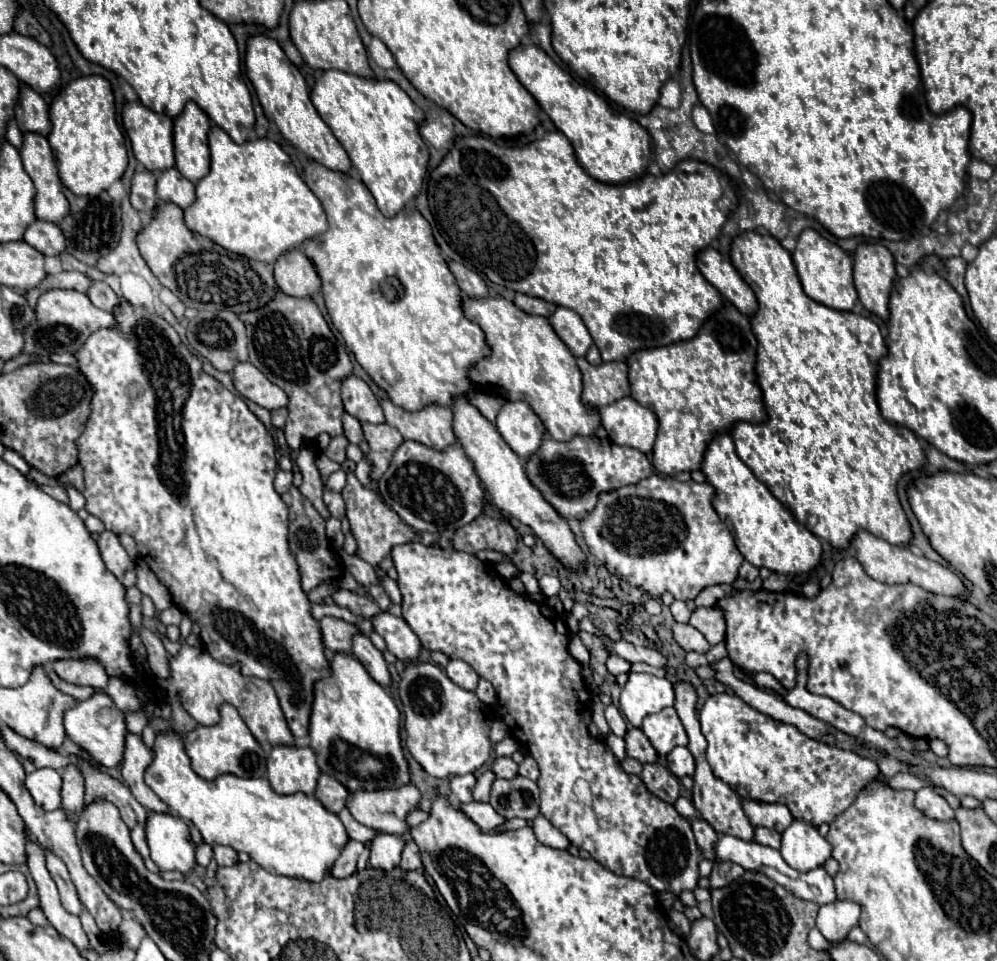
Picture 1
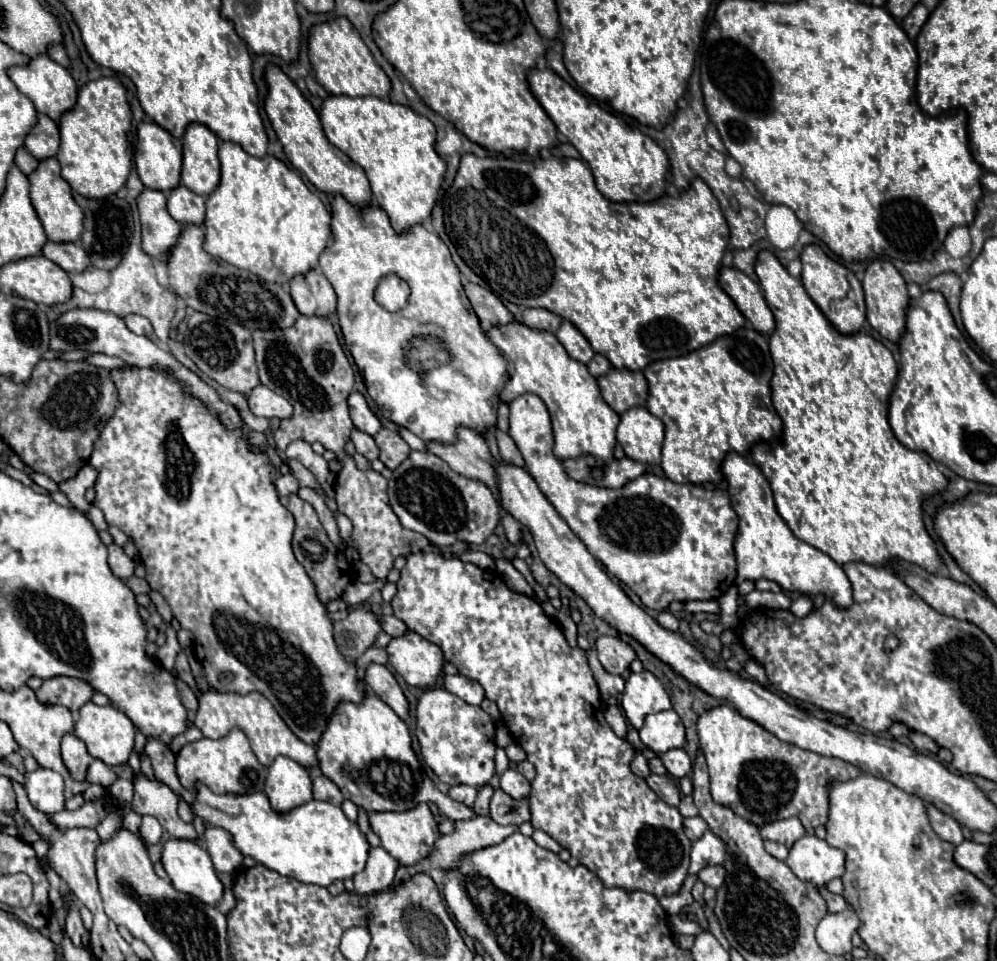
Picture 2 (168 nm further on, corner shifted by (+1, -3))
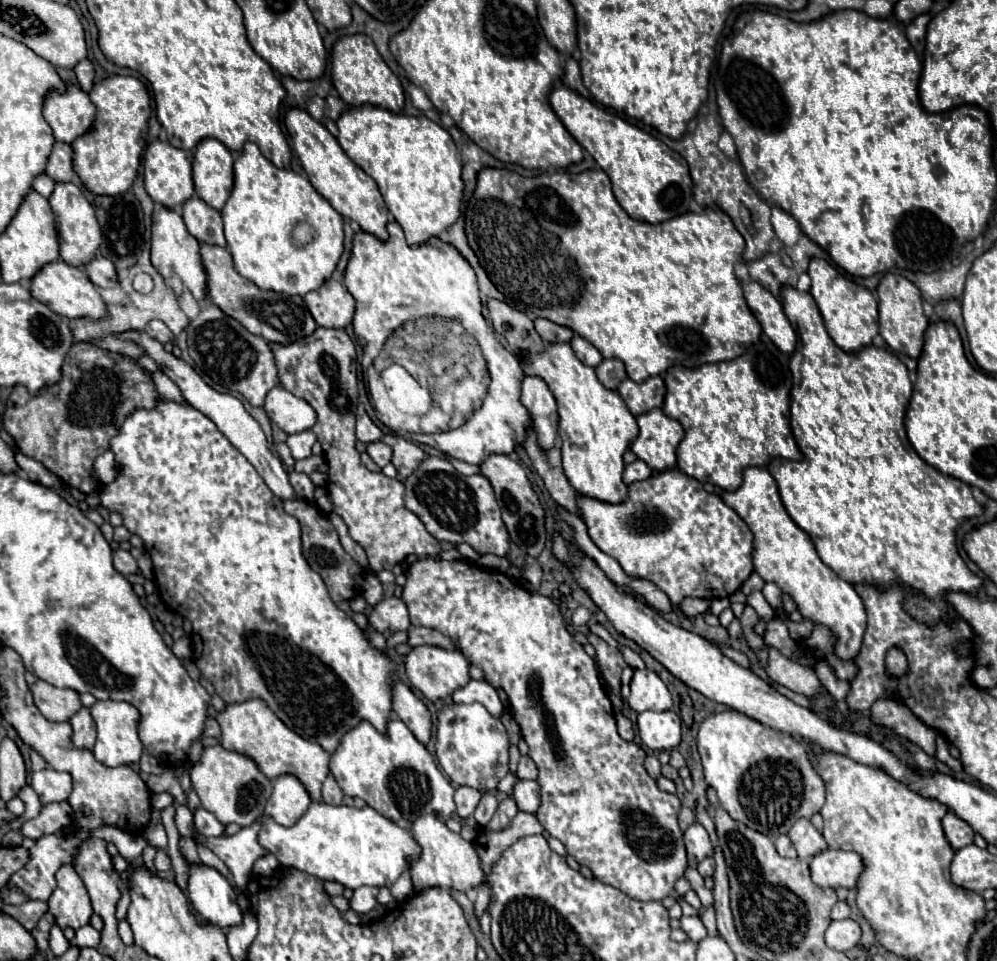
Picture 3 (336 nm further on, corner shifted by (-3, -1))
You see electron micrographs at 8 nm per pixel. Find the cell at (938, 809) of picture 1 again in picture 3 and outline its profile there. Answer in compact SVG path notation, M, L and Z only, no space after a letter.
M948 811L942 819L942 827L944 827L944 833L946 833L946 839L950 841L950 845L954 849L962 849L964 845L970 845L972 839L974 839L974 831L972 827L962 821L960 817L956 817L952 811Z

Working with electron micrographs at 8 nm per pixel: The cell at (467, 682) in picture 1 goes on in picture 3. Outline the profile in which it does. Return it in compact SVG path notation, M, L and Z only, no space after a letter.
M470 679L464 687L458 687L454 691L452 701L456 701L456 703L482 703L494 717L500 717L504 711L496 689L492 685L488 685L486 681Z

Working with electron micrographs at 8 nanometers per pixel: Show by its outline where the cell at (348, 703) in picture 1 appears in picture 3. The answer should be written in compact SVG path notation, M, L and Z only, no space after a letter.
M390 719L384 733L376 731L372 723L360 721L342 735L340 745L330 757L330 773L346 795L364 799L372 809L392 821L410 821L428 813L448 819L456 813L454 787L436 767L428 749L400 719Z

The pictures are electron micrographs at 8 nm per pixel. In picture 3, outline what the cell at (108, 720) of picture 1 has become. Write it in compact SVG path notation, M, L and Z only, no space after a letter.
M96 701L96 705L92 705L90 713L92 713L96 731L98 731L96 745L92 749L94 757L108 767L136 763L142 755L142 743L140 743L138 731L136 731L138 709L132 707L130 703L122 703L122 701Z

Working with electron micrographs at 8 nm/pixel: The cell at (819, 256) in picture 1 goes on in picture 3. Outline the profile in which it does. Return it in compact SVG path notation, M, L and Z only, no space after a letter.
M812 259L810 267L808 267L808 275L812 279L812 287L810 293L824 317L824 325L826 331L830 333L830 337L836 341L836 345L844 351L858 351L864 345L872 343L872 337L878 333L878 305L876 305L876 297L856 285L854 281L850 281L848 277L844 277L842 271L838 271L834 265L830 265L824 259Z

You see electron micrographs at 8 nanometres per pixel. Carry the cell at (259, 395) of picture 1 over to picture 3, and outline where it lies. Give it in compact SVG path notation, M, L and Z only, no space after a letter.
M280 385L268 391L262 409L270 417L270 421L276 423L286 433L306 431L316 421L314 409L304 399L294 397Z

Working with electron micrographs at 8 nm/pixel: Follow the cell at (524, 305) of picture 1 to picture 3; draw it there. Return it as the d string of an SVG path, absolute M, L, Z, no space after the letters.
M542 317L534 319L534 325L536 325L536 331L538 331L538 335L542 337L544 343L554 343L554 341L564 341L564 343L568 343L568 341L572 339L572 335L574 335L572 329L562 327L562 325L552 323L552 321L548 321L548 319L542 319Z

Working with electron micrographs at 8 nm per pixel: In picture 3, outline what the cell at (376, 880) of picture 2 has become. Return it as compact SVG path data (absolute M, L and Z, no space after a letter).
M368 885L356 889L354 895L352 895L352 899L350 899L352 911L356 911L356 913L368 913L368 911L372 911L378 905L376 903L378 891L380 891L380 887L368 887Z

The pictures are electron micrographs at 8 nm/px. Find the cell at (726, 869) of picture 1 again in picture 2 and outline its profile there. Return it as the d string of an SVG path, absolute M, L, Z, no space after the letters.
M708 865L698 873L698 879L704 885L710 885L710 887L718 889L722 885L722 881L724 881L724 867L722 865Z

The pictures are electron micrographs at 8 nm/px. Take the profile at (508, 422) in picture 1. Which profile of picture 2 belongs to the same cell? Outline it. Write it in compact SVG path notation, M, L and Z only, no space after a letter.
M524 393L520 397L516 397L512 403L510 403L510 437L516 441L524 461L526 461L526 471L534 477L534 481L538 483L540 491L546 495L546 499L554 505L554 509L560 513L560 517L568 523L568 527L582 539L582 543L588 547L588 551L598 559L602 561L602 565L606 567L608 573L612 573L616 579L620 579L626 587L630 587L646 607L650 609L658 609L658 611L664 611L672 601L692 601L692 599L718 599L722 597L736 581L736 557L734 557L734 539L738 535L738 515L736 511L732 509L730 505L730 497L728 497L728 491L724 489L716 489L716 491L710 491L710 489L704 489L702 485L692 485L692 483L686 483L686 485L678 485L674 481L670 481L668 477L658 477L658 475L652 475L652 473L644 473L642 477L626 483L622 489L608 489L608 487L596 487L596 485L588 485L588 483L578 483L574 479L570 479L562 467L562 463L554 457L554 437L552 437L552 425L550 425L550 415L548 415L548 409L544 405L544 401L534 395L534 393Z

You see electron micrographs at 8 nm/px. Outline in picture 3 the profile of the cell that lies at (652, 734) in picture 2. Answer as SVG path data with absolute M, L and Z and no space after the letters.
M644 711L638 715L638 731L648 749L672 751L682 739L682 721L674 711Z

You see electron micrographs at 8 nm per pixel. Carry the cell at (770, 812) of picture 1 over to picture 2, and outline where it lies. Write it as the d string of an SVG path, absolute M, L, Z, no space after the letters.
M790 817L790 819L774 821L774 823L760 827L760 835L762 835L762 839L772 839L772 841L784 843L786 847L792 847L792 843L796 843L796 839L804 837L806 831L804 831L804 825L800 823L800 819Z

